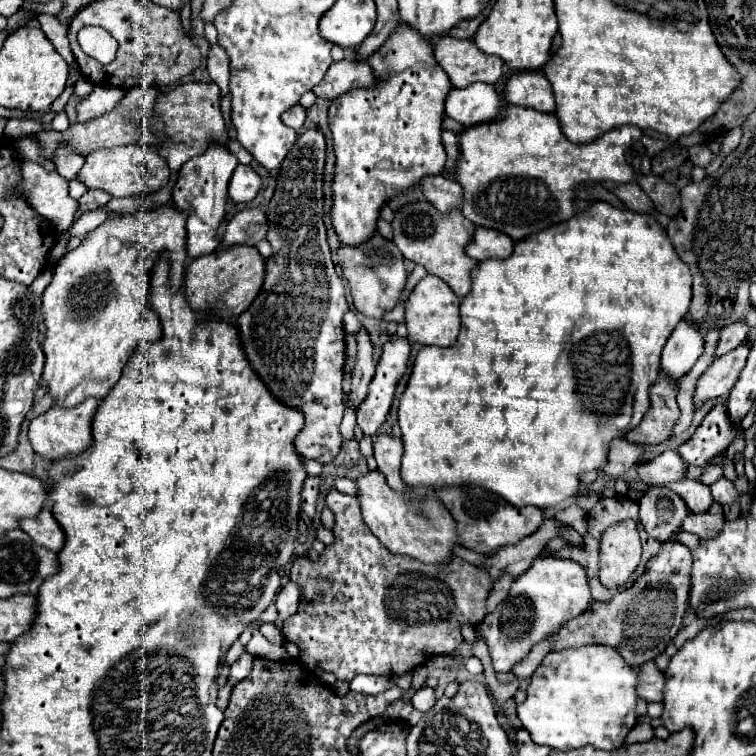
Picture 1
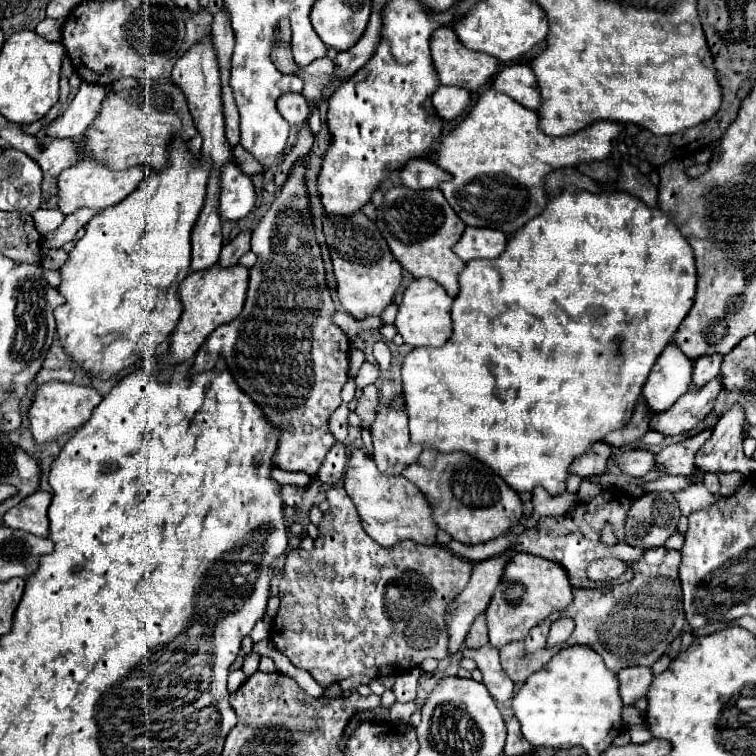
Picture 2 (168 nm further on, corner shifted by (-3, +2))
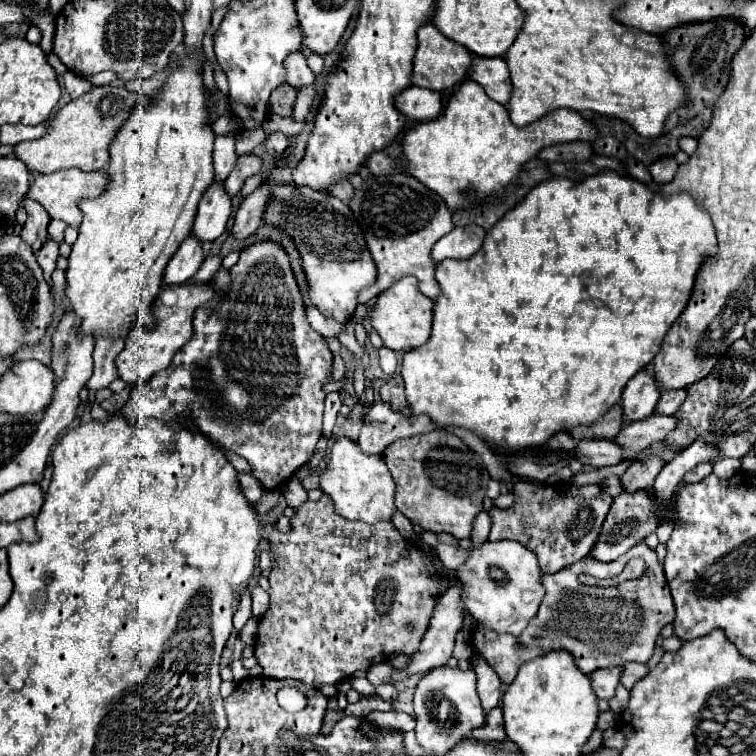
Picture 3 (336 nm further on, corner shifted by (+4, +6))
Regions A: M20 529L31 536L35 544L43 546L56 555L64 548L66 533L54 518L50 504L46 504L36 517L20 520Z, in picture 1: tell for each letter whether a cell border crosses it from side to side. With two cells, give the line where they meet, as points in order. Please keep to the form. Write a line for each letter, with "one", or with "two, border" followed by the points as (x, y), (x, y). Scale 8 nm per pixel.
A: one

